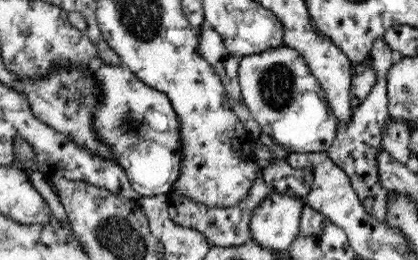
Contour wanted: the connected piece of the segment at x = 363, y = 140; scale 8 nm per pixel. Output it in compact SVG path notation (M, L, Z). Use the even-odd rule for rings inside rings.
M383 38L378 39L364 60L364 66L369 67L376 74L377 80L371 92L365 97L365 100L359 106L351 106L351 118L343 124L337 120L337 132L335 132L335 140L329 147L328 154L333 163L349 177L349 181L358 195L361 205L365 211L374 220L383 221L388 210L388 191L381 185L379 177L377 177L377 161L375 154L377 150L382 148L381 144L381 128L387 122L390 114L387 108L387 70L394 63L396 55Z

